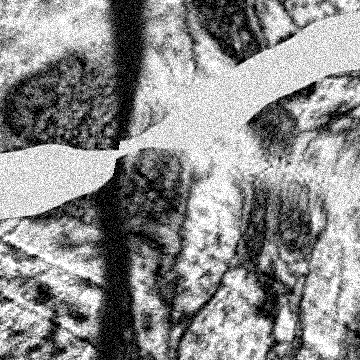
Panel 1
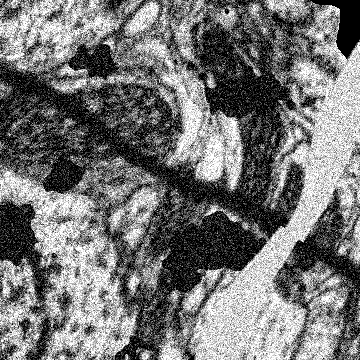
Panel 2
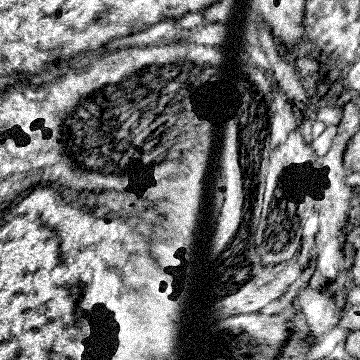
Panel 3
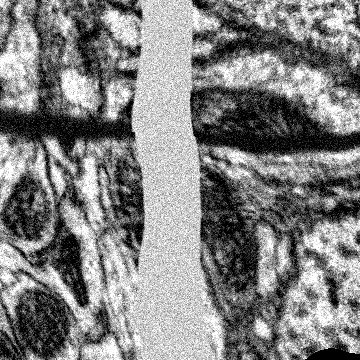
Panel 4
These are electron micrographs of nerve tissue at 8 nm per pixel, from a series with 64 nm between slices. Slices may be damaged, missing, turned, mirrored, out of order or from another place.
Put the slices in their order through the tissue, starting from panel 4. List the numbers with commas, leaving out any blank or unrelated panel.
4, 3, 2, 1

